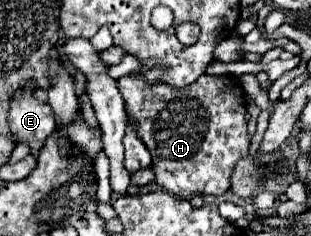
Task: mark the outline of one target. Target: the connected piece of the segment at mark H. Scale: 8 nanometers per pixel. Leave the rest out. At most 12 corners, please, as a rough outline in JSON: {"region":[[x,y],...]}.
{"region":[[230,75],[116,83],[158,187],[220,197],[250,149]]}

